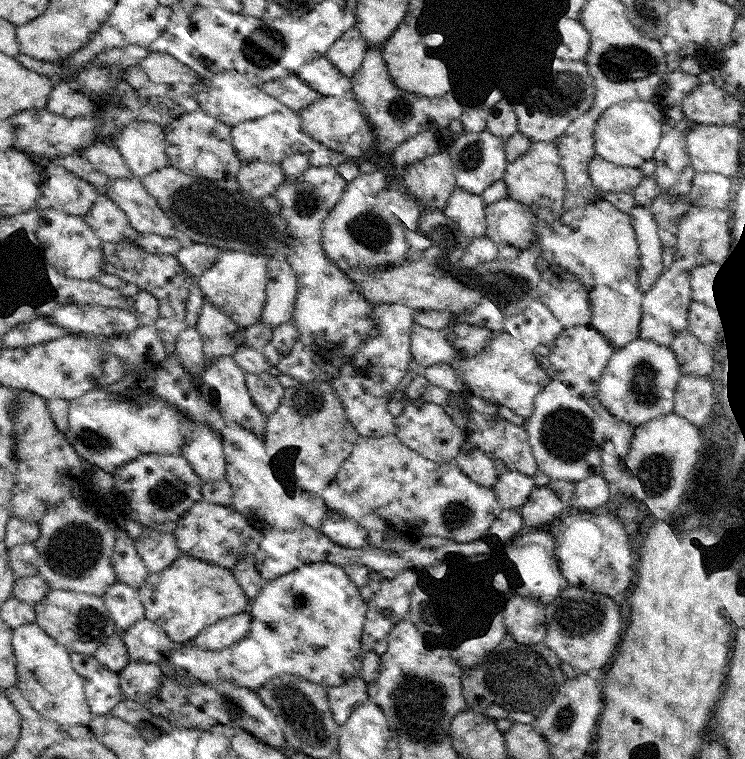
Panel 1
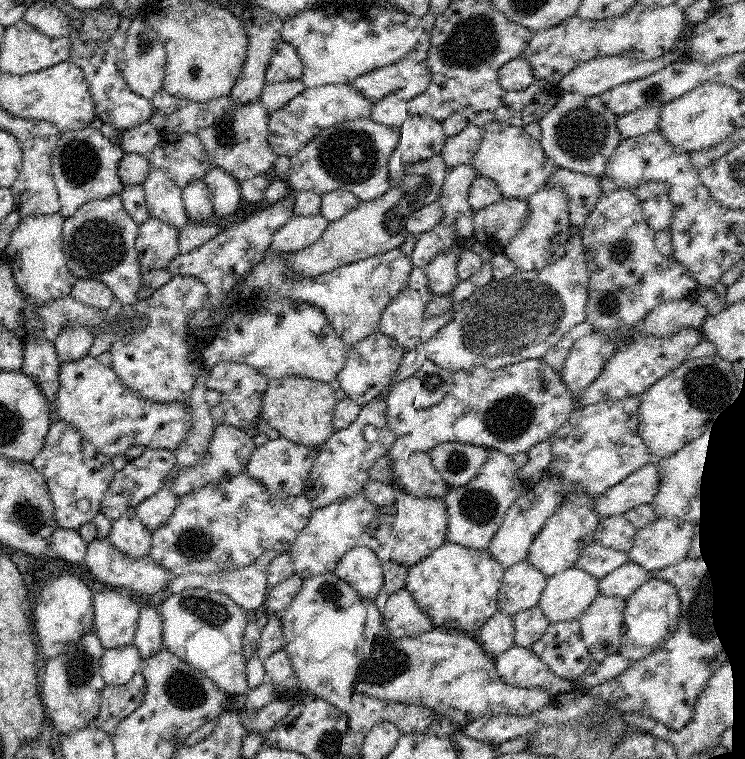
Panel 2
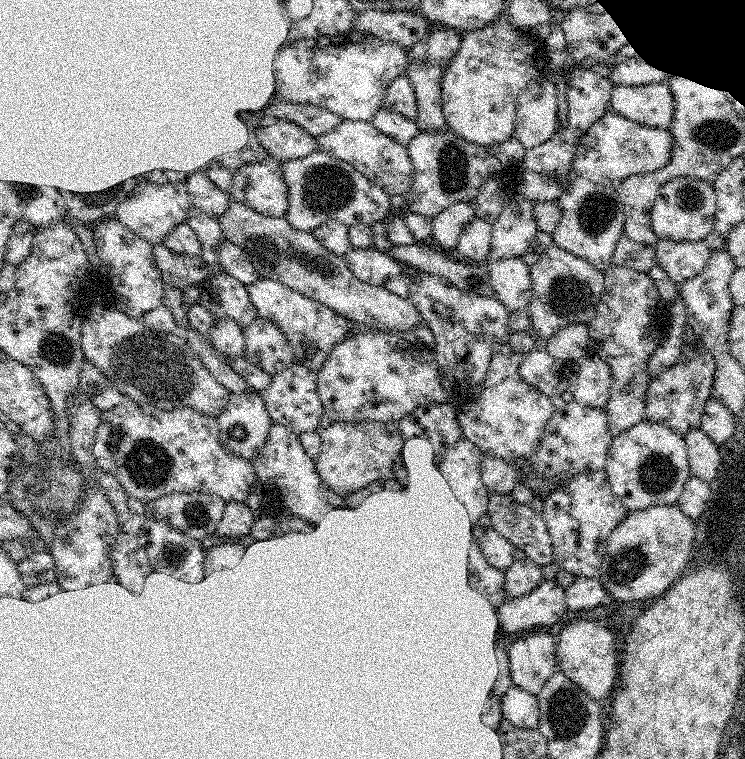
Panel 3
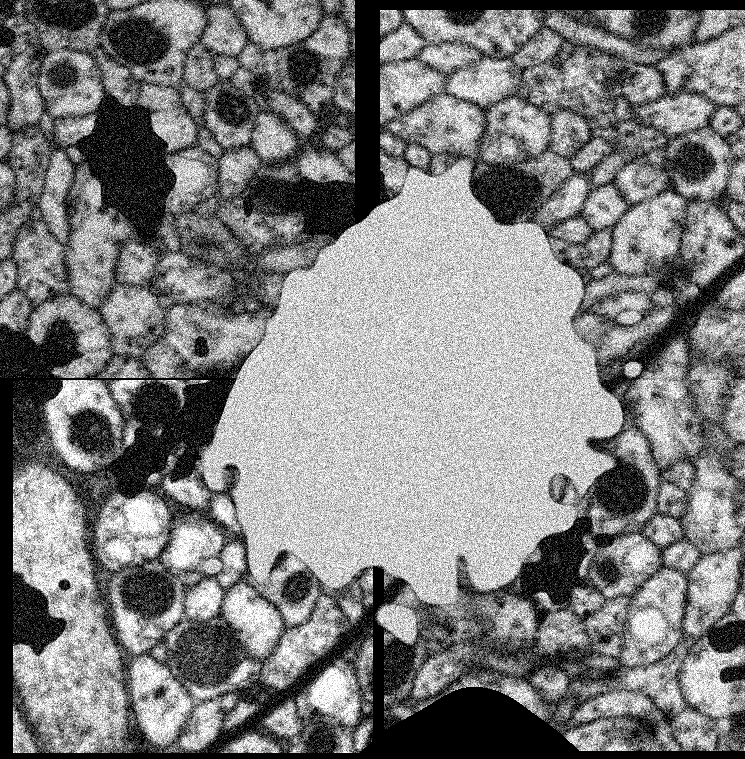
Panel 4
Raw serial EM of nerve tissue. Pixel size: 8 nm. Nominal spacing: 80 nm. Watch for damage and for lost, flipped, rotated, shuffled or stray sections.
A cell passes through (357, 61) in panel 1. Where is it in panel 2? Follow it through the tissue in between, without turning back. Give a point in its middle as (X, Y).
(283, 66)

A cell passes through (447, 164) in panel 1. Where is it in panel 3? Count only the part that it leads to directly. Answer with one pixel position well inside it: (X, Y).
(475, 243)

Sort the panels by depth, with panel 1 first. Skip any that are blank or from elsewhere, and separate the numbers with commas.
1, 4, 3, 2

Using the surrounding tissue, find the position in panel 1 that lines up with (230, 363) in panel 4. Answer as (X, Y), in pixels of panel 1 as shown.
(460, 386)

